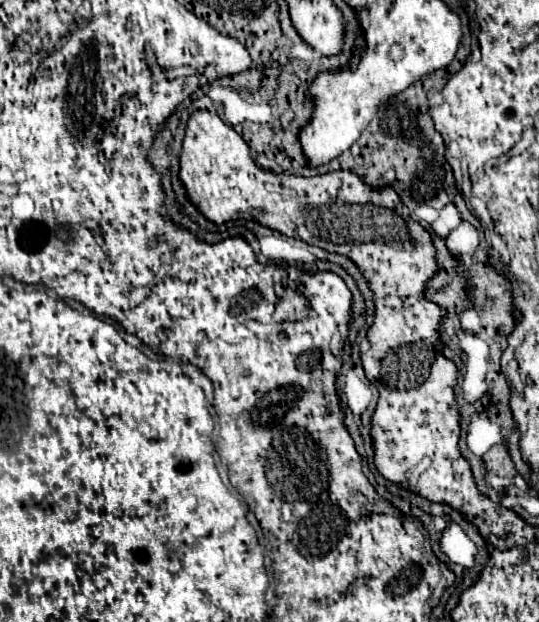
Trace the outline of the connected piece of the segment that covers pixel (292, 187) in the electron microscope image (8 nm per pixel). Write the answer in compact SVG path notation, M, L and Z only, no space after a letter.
M195 111L195 113L191 115L189 123L187 123L187 133L185 133L185 139L183 139L181 173L179 173L179 177L181 177L181 183L183 183L185 189L187 189L189 199L191 199L191 201L199 207L199 211L201 211L207 219L211 219L213 223L225 223L225 221L229 221L229 219L257 219L261 225L271 227L271 229L275 229L275 231L279 231L279 233L283 233L283 235L289 235L289 237L299 235L299 227L305 227L305 241L307 241L307 243L319 245L319 247L323 247L325 251L331 251L331 253L347 255L349 259L353 259L353 261L359 265L359 269L363 271L365 279L371 283L371 289L373 289L373 293L375 293L375 307L377 307L377 311L375 311L375 321L373 321L373 325L371 325L371 329L369 329L369 333L367 333L367 337L369 337L369 341L371 341L371 355L363 355L363 357L361 357L361 359L363 359L363 369L365 369L367 379L373 381L373 383L377 385L377 389L379 389L379 403L377 403L377 409L375 409L375 413L373 413L373 441L375 441L375 465L377 465L377 471L379 471L385 479L399 483L399 481L405 481L405 473L407 473L411 467L415 467L423 457L431 457L429 469L419 475L419 483L417 483L419 495L423 495L423 497L427 497L427 499L431 499L431 501L447 503L447 505L459 509L459 511L465 513L467 519L469 519L473 525L477 525L477 527L479 527L479 525L485 525L485 533L479 529L479 533L481 533L485 539L489 539L491 535L497 535L497 537L513 535L513 525L517 525L517 521L523 521L523 519L517 517L515 511L511 511L511 509L503 507L501 503L495 503L495 501L491 501L487 495L483 495L483 493L477 489L477 483L475 483L475 479L473 479L469 461L461 455L461 451L457 453L457 441L459 441L459 435L461 435L461 427L459 427L459 417L461 417L461 415L459 415L459 411L457 411L455 385L457 385L459 371L457 371L457 365L455 365L453 361L447 361L447 359L443 357L443 353L441 353L441 341L439 341L439 327L441 327L441 323L443 323L447 311L445 311L441 305L431 303L431 301L425 299L425 287L427 287L427 283L441 271L441 267L439 267L439 263L437 263L437 259L435 259L435 245L433 245L433 239L431 239L429 231L423 229L417 221L413 221L413 219L409 217L409 213L405 211L403 201L401 201L401 197L397 195L397 191L395 191L393 187L379 187L379 189L375 189L375 187L367 185L359 175L355 175L355 173L351 173L351 171L331 171L331 173L315 175L315 177L299 177L299 175L293 175L291 171L279 171L279 173L277 173L277 171L269 171L269 169L265 169L265 167L261 167L261 165L257 163L253 151L251 151L249 145L243 141L243 137L241 137L231 125L223 123L223 121L219 119L219 115L213 115L213 113L209 113L209 111Z

